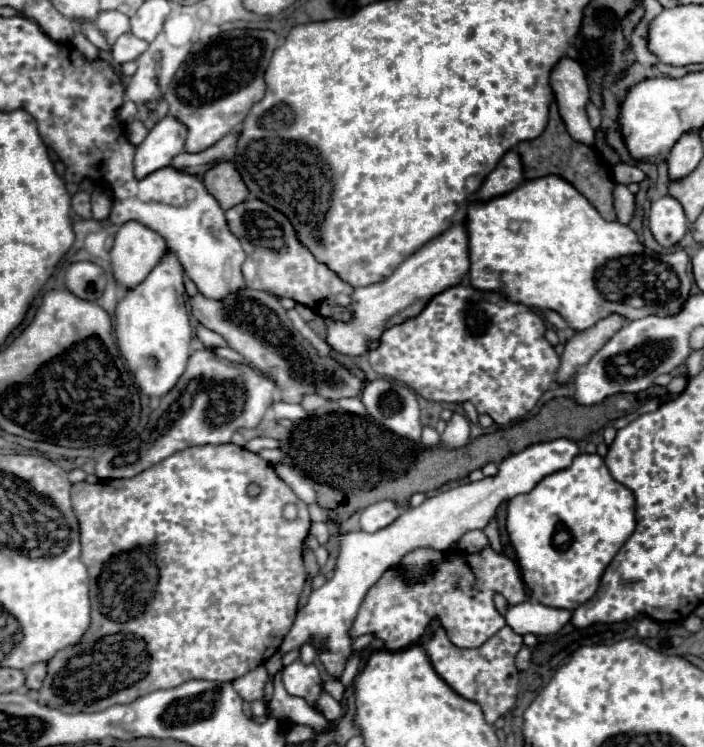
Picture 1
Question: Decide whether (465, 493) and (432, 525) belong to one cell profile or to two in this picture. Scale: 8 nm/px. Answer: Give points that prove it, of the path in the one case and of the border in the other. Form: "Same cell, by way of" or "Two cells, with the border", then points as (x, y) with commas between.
Same cell, by way of (445, 510)

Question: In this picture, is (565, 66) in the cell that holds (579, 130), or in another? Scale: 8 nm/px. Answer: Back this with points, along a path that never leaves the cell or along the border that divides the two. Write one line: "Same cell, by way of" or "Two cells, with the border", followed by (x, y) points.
Same cell, by way of (574, 110), (580, 90)

